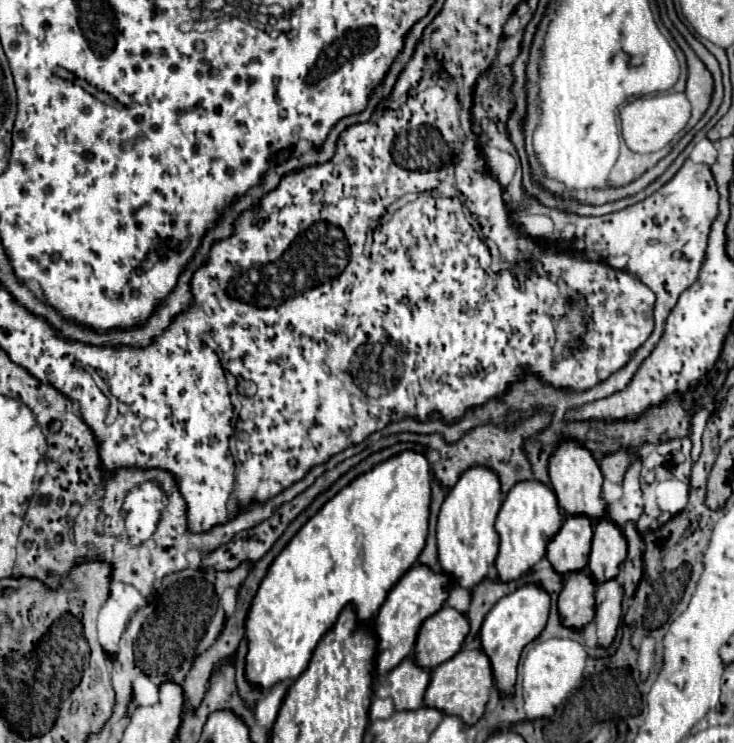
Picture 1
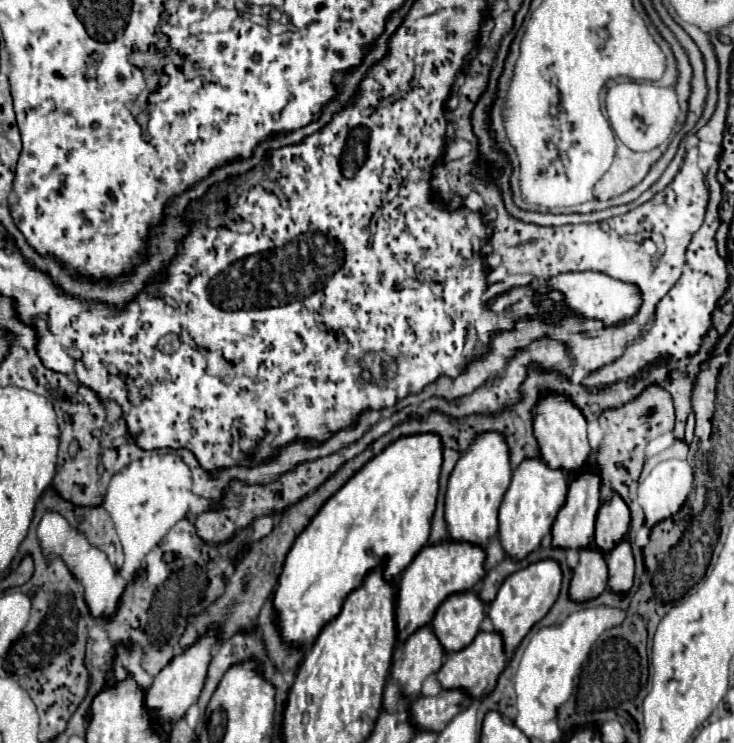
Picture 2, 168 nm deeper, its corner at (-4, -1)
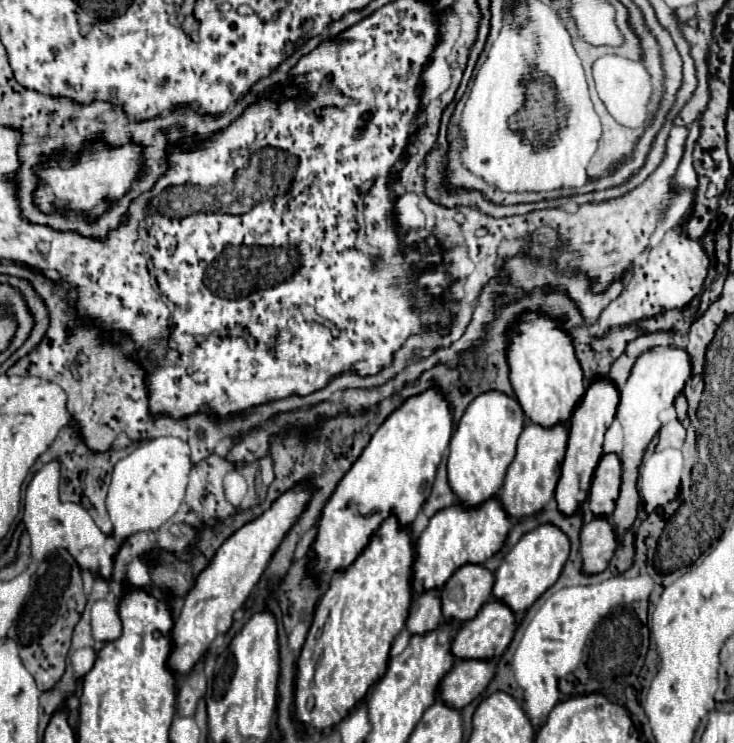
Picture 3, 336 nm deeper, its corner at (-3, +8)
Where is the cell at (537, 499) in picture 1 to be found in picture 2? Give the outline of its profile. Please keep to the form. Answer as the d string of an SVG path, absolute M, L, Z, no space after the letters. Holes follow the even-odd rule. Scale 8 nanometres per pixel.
M528 457L514 469L510 487L504 495L498 515L500 517L498 537L502 541L506 555L514 559L524 559L530 551L534 551L540 545L542 537L550 533L556 513L566 501L568 481L570 475L564 469L548 467L548 463L542 457Z

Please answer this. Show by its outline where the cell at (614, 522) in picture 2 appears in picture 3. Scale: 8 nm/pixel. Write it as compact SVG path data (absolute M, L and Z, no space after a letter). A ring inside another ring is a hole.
M603 454L589 490L589 510L597 518L609 518L621 492L621 460L617 454Z

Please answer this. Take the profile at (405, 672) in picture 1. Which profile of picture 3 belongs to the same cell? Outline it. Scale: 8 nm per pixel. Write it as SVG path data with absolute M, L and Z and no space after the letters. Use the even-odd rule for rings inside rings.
M431 590L431 592L419 594L409 608L409 618L407 618L409 634L411 636L427 634L435 630L441 622L443 622L443 616L441 616L439 592Z

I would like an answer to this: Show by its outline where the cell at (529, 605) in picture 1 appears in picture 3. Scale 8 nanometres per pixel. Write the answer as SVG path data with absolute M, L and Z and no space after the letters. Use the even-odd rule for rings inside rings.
M541 524L533 532L525 534L501 560L501 566L495 570L493 598L509 606L515 614L527 612L527 608L557 582L567 562L567 556L569 556L567 536L551 524Z

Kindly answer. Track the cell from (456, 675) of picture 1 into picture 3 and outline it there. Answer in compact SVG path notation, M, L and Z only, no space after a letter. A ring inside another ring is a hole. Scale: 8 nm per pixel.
M493 600L493 602L485 604L473 620L465 622L459 628L455 640L451 642L451 654L457 660L487 660L487 662L493 662L509 646L513 632L515 632L515 622L517 622L515 614L505 604Z

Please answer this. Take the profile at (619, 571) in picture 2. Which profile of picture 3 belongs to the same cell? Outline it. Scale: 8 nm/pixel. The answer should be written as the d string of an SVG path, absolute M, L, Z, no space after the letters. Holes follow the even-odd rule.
M675 346L653 348L651 352L645 352L637 360L627 384L621 388L621 402L617 408L617 420L621 422L623 432L625 432L625 446L621 452L623 484L621 484L617 508L609 518L611 526L617 534L617 542L621 542L623 534L633 526L635 516L637 516L639 496L637 496L635 480L637 480L637 468L639 468L641 456L643 456L647 444L651 442L651 438L655 436L655 432L661 428L661 420L659 420L661 412L673 406L677 394L683 392L683 386L685 386L689 376L691 376L691 364L689 364L689 356L685 350L679 350Z

